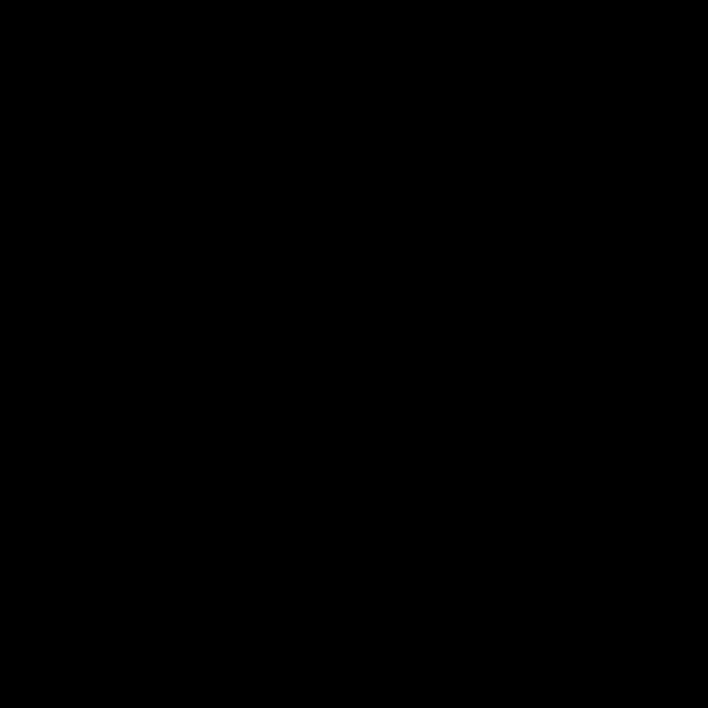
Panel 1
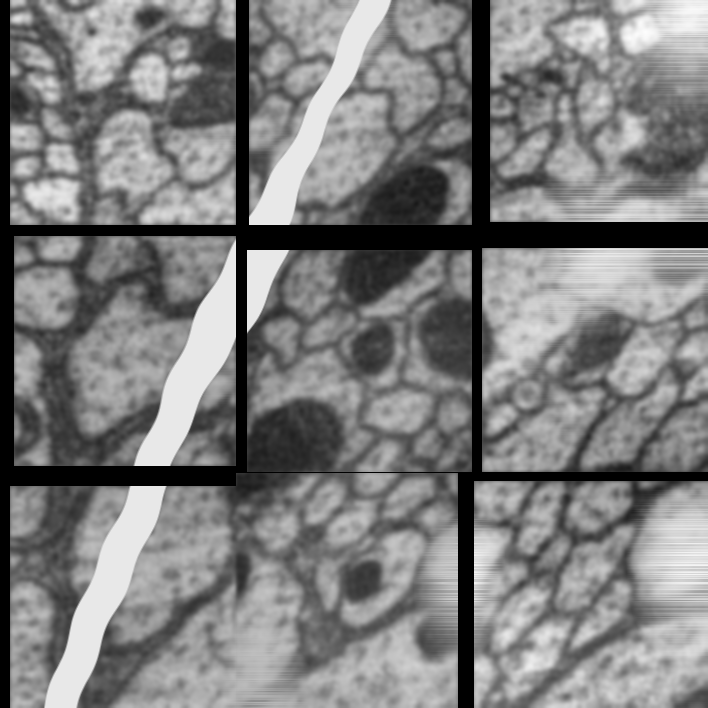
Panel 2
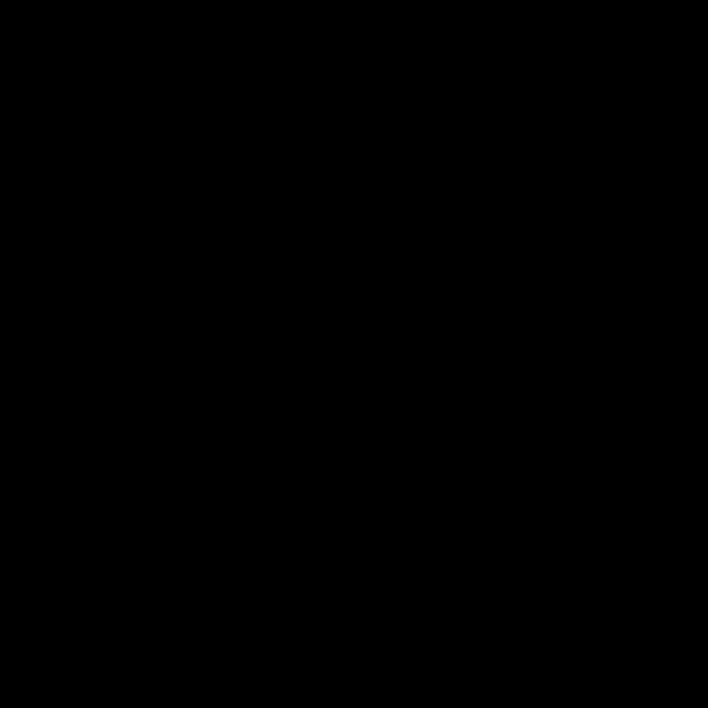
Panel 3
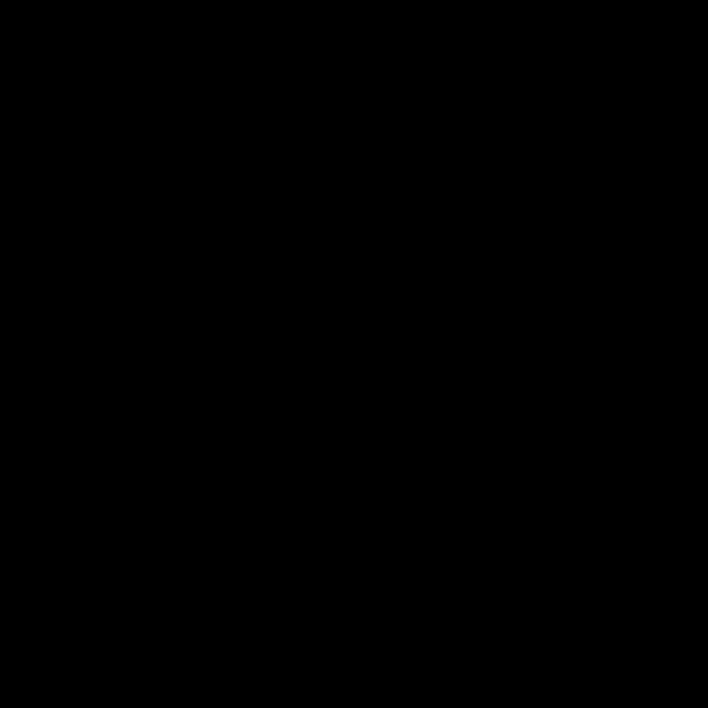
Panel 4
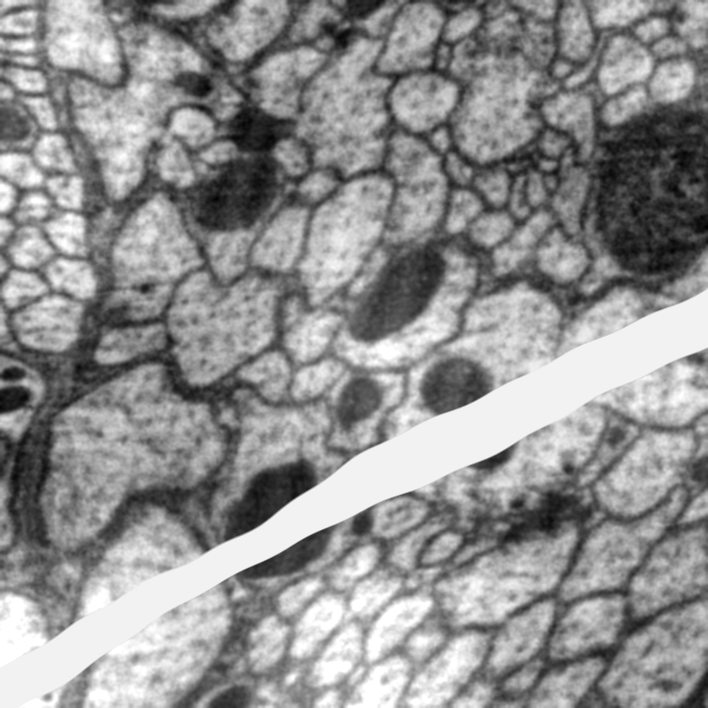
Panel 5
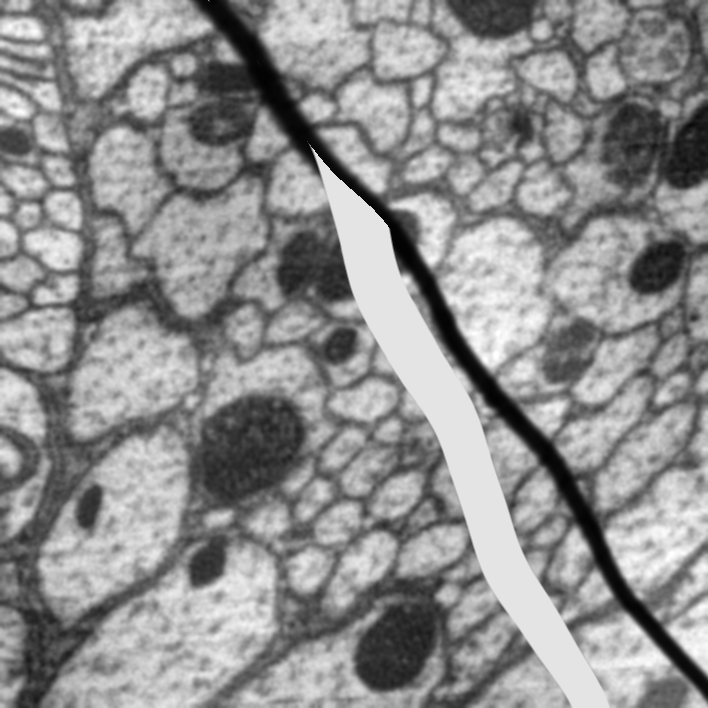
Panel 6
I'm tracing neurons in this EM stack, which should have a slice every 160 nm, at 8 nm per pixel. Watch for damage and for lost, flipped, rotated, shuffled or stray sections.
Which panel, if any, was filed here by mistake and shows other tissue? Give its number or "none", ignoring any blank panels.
none

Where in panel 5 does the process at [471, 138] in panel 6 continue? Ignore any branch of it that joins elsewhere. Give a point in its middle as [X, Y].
[494, 184]

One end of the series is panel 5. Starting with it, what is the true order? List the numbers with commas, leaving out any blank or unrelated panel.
5, 2, 6

